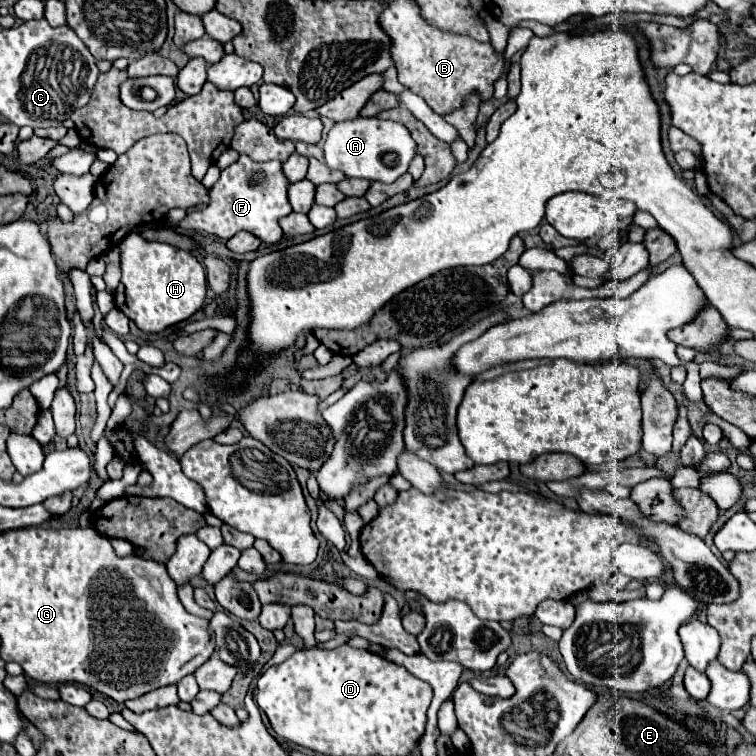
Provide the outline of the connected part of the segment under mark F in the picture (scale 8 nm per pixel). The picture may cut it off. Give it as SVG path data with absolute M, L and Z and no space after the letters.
M240 155L236 163L232 163L222 171L222 177L210 189L208 209L188 213L180 221L180 227L204 231L220 239L230 239L238 231L250 231L264 243L276 243L282 237L278 219L292 211L286 197L286 187L288 187L288 181L284 179L280 161L256 163L248 155Z

